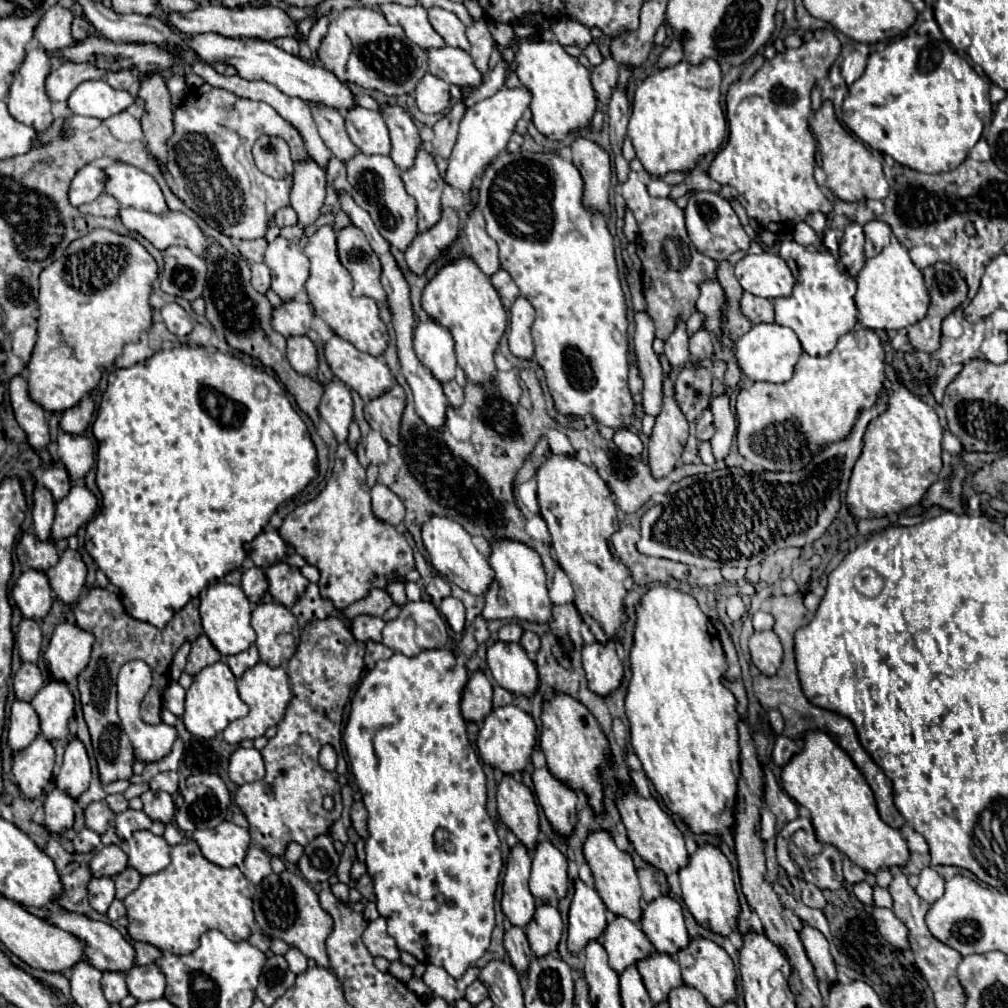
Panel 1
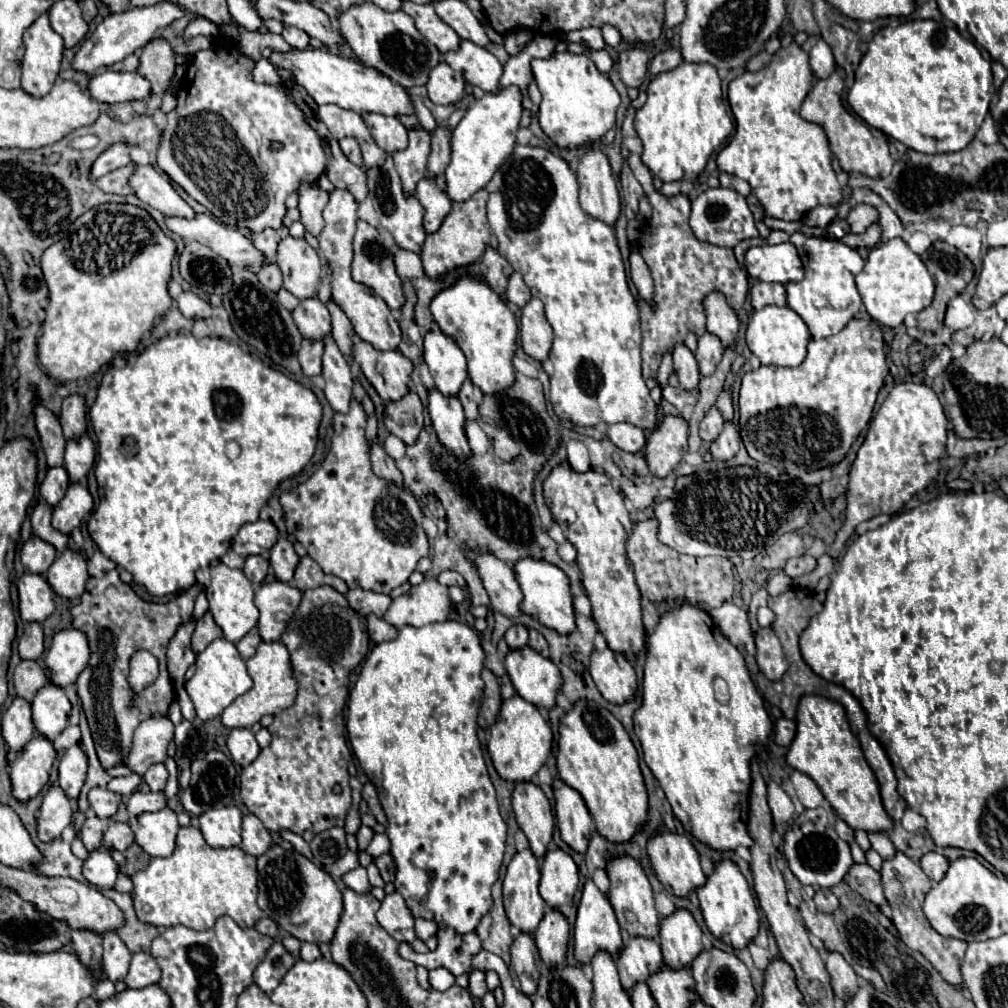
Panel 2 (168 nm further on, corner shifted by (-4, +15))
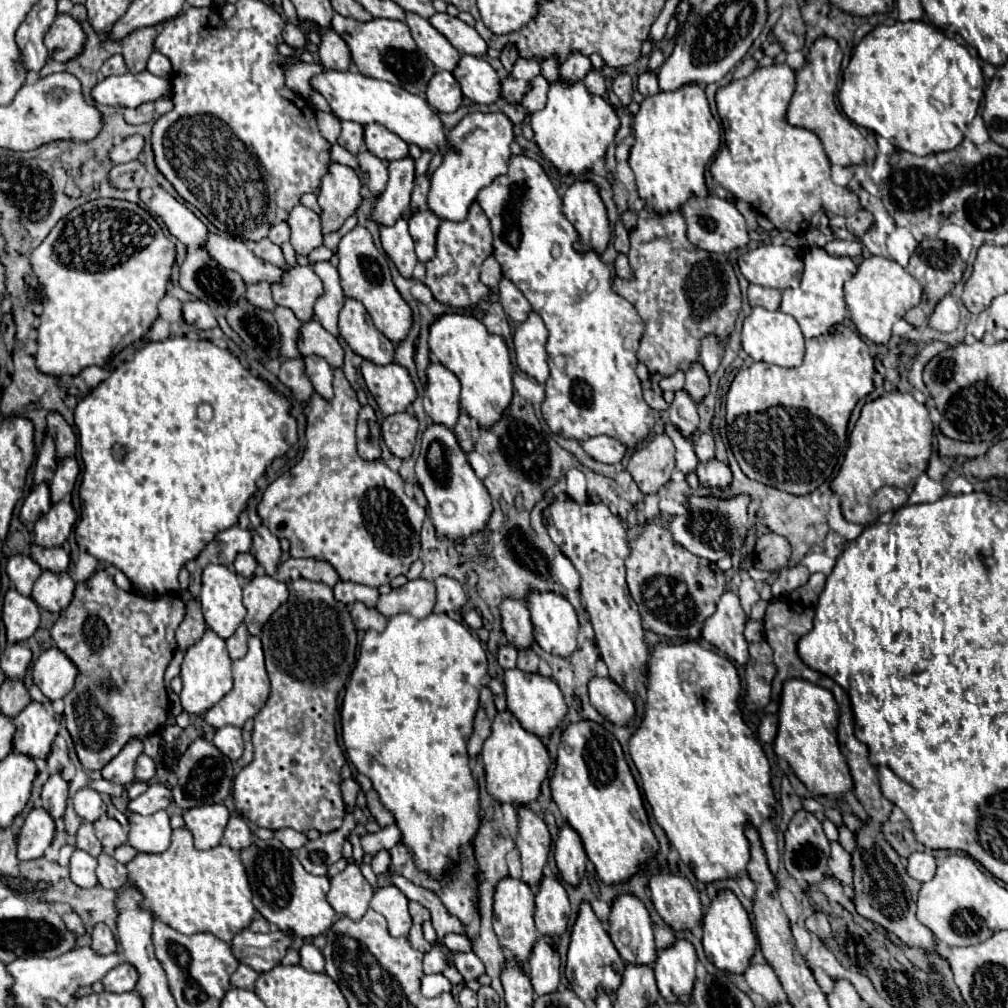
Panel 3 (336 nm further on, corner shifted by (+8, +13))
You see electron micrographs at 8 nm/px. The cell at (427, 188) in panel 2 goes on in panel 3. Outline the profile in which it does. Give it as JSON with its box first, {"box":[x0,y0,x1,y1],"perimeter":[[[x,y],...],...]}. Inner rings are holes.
{"box":[408,209,440,263],"perimeter":[[[418,209],[410,215],[408,227],[410,235],[414,237],[416,243],[416,255],[420,263],[426,263],[428,259],[434,257],[434,245],[436,245],[436,231],[438,231],[440,219],[436,217],[434,211],[430,209]]]}

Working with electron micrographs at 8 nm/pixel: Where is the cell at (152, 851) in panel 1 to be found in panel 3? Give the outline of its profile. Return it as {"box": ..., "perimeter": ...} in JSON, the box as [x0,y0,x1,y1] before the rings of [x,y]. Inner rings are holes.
{"box":[128,811,170,853],"perimeter":[[[158,811],[154,815],[142,817],[132,813],[128,817],[130,821],[130,833],[128,843],[140,851],[140,853],[162,853],[170,845],[170,819],[166,811]]]}

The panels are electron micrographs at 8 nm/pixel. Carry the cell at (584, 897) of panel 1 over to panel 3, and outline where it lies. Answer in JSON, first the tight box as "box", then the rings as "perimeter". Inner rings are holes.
{"box":[566,901,624,999],"perimeter":[[[582,901],[576,923],[570,933],[570,947],[566,961],[566,979],[570,981],[570,987],[576,991],[576,995],[580,995],[580,999],[594,999],[596,987],[604,987],[608,993],[616,991],[616,987],[620,985],[622,971],[624,971],[624,961],[618,955],[608,933],[604,931],[604,923],[596,917],[590,903]]]}

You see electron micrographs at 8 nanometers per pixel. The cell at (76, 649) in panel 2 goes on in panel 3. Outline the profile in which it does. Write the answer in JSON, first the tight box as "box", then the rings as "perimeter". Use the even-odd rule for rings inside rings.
{"box":[32,647,76,701],"perimeter":[[[58,647],[46,649],[32,665],[34,685],[50,701],[62,699],[68,691],[72,691],[76,673],[76,665]]]}

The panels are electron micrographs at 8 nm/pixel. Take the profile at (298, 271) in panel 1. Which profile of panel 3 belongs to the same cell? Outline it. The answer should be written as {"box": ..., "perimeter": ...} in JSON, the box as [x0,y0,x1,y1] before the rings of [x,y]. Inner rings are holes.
{"box":[272,265,322,321],"perimeter":[[[294,265],[284,269],[282,279],[272,283],[272,297],[276,305],[288,307],[300,321],[314,315],[314,301],[322,295],[322,281],[310,265]]]}

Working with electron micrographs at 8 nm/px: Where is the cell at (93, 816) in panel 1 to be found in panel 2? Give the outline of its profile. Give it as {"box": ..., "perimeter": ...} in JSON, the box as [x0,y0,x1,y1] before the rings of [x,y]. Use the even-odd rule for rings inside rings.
{"box":[88,789,118,819],"perimeter":[[[92,789],[88,793],[88,803],[100,819],[110,819],[118,811],[118,795],[108,789]]]}

